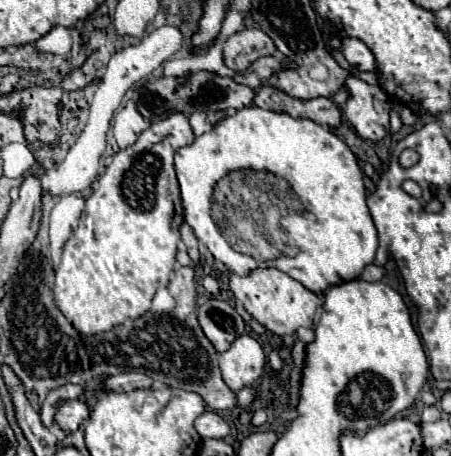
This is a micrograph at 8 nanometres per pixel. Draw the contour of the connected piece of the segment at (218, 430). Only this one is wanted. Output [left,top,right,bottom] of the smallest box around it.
[194,411,230,439]

